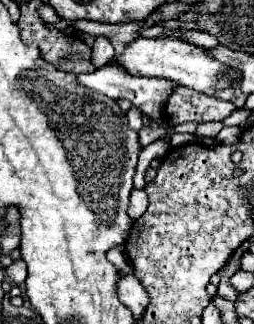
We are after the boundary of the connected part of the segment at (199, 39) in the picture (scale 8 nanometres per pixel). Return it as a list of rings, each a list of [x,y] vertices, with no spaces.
[[[180,30],[180,38],[184,42],[192,42],[192,44],[204,46],[204,48],[212,48],[212,46],[218,44],[214,36],[206,34],[206,32],[200,32],[200,30]]]

